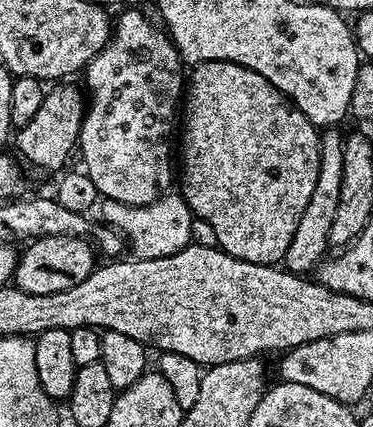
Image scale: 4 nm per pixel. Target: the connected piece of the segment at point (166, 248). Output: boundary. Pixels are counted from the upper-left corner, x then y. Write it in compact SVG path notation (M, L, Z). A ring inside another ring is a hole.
M164 194L145 206L129 206L114 199L104 198L99 205L100 218L125 236L126 244L136 259L158 259L173 256L190 246L194 216L179 195Z

